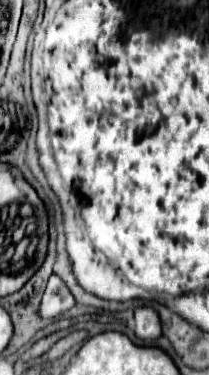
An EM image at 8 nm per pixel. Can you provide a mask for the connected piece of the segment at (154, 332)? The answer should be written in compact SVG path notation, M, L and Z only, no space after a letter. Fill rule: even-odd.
M136 308L136 336L142 340L156 340L162 334L160 316L154 308Z

